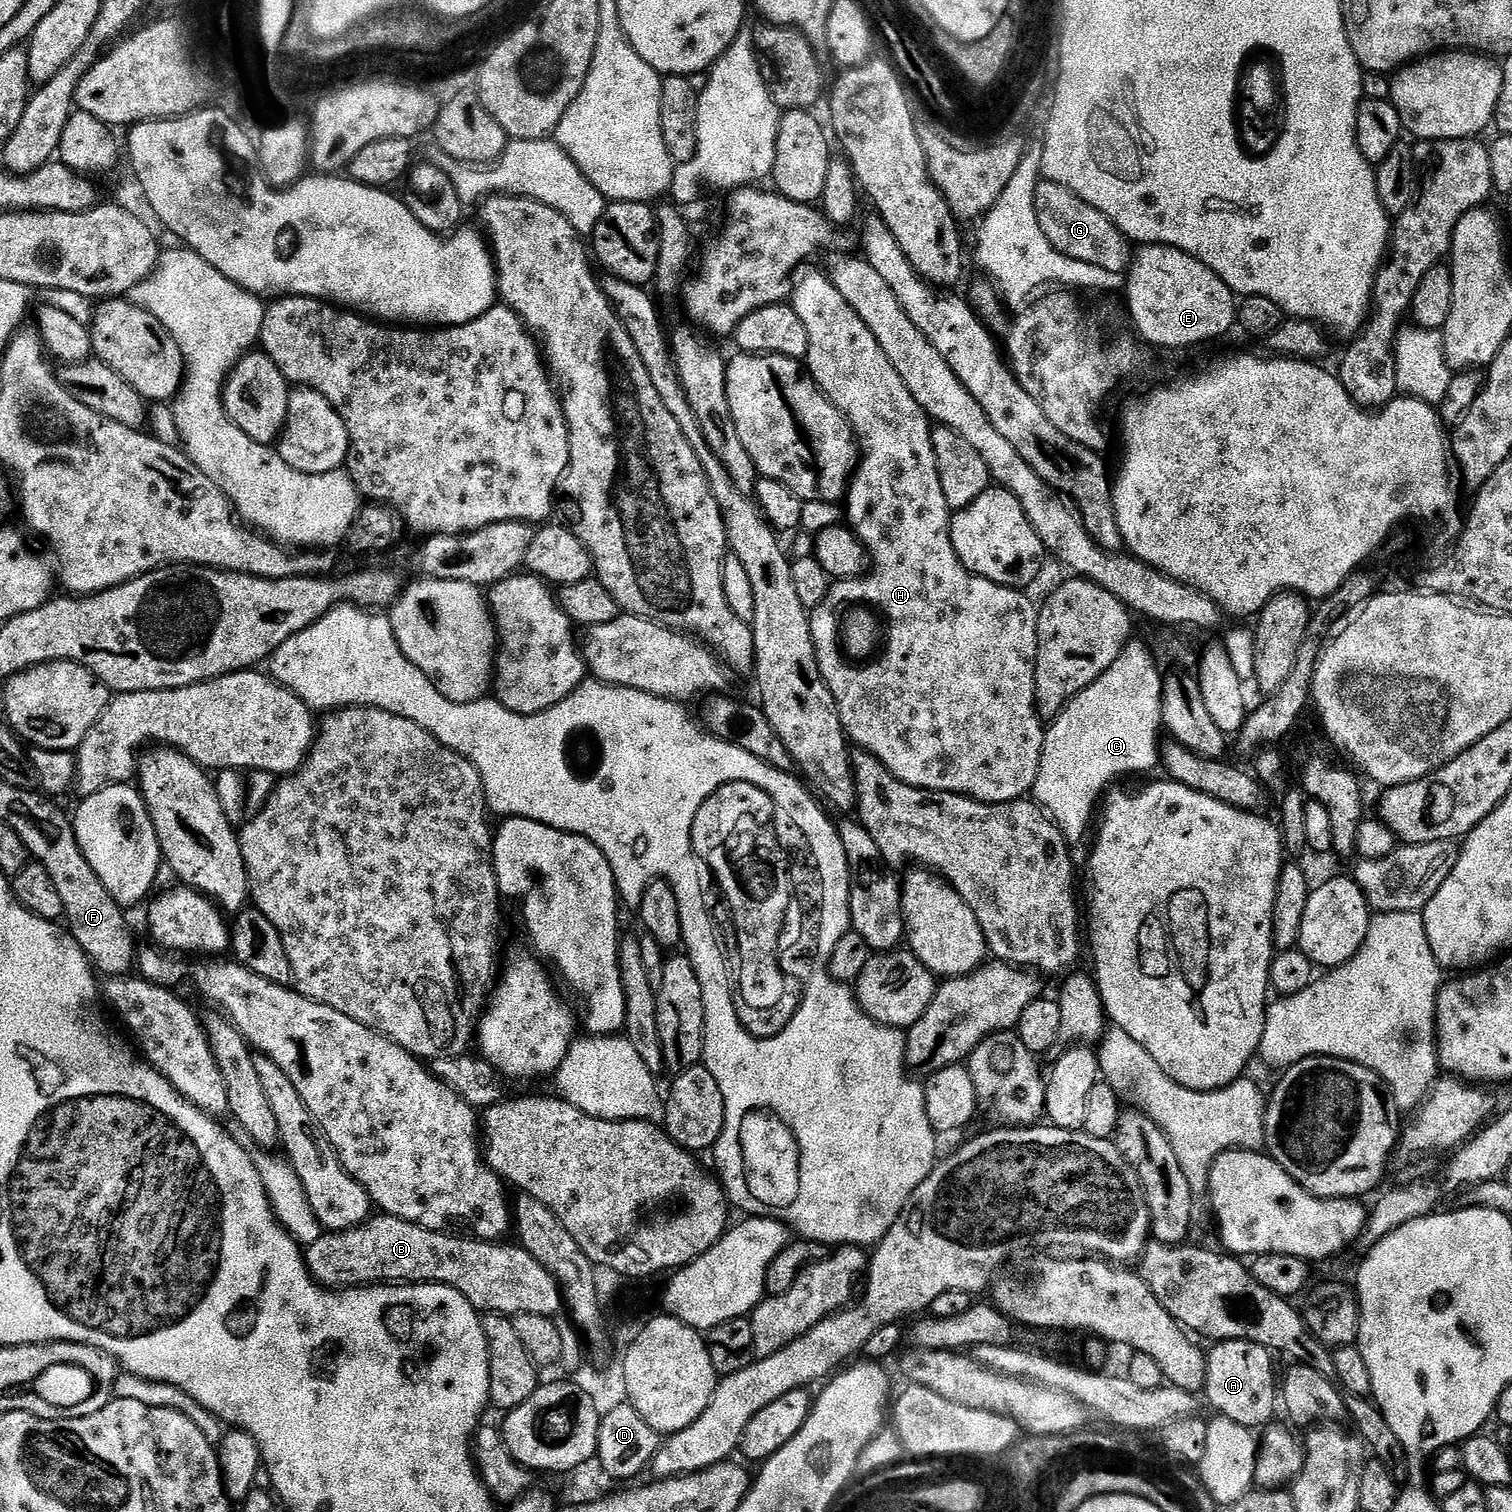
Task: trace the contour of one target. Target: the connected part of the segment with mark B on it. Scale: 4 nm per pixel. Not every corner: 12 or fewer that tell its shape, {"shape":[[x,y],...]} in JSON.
{"shape":[[373,1214],[303,1249],[326,1288],[445,1284],[477,1312],[557,1315],[519,1246]]}

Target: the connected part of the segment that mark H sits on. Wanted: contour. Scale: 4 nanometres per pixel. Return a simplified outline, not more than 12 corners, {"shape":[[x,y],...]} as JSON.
{"shape":[[827,275],[792,289],[848,419],[870,574],[811,609],[857,749],[1031,793],[1038,608],[952,545],[927,414]]}

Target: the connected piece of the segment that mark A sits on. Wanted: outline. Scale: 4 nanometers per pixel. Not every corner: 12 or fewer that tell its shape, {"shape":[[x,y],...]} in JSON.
{"shape":[[1249,1340],[1207,1353],[1203,1390],[1253,1430],[1278,1412],[1273,1353]]}

